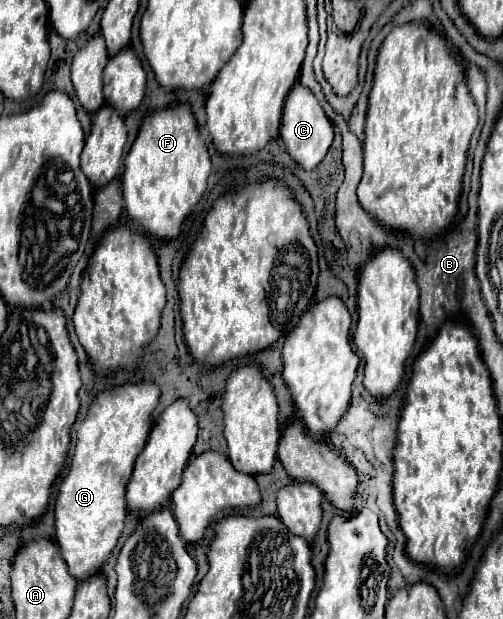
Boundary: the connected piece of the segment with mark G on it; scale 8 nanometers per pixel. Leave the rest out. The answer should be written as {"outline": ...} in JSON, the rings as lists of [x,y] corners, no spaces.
{"outline":[[[155,383],[119,385],[101,391],[91,401],[87,417],[77,429],[71,465],[59,485],[55,501],[57,545],[75,579],[87,579],[97,573],[117,545],[127,517],[125,487],[135,457],[141,453],[149,437],[151,413],[157,407],[157,401],[159,387]]]}

